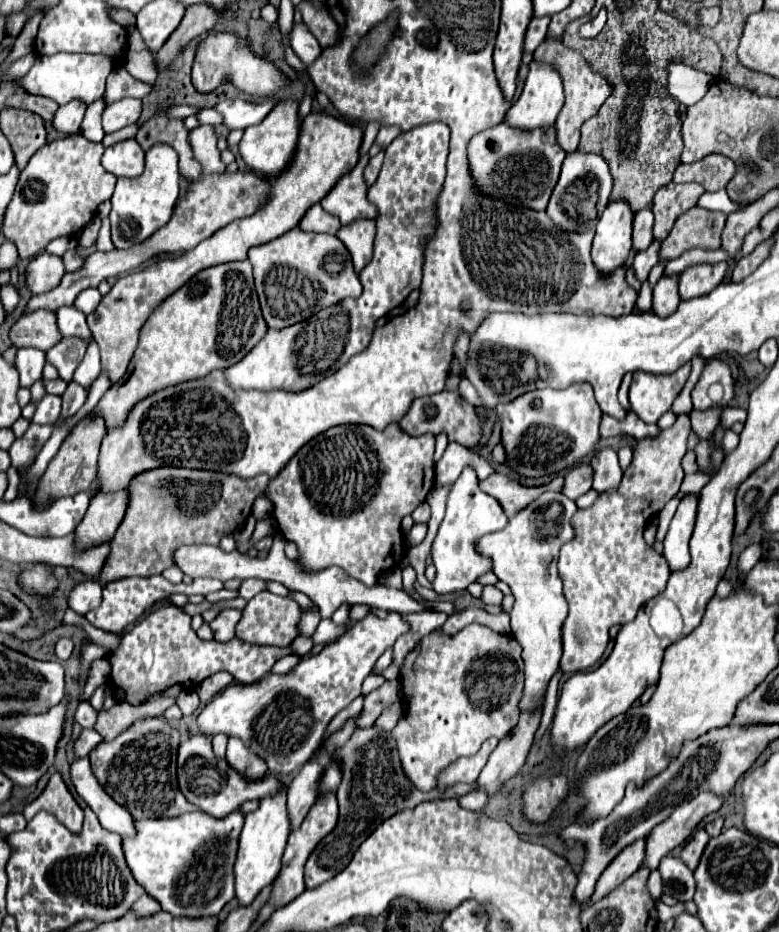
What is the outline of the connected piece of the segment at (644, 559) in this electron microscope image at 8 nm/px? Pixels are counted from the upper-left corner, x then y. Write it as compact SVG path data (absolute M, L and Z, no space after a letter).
M686 413L678 415L676 423L670 429L664 429L658 437L642 439L634 451L634 459L630 467L624 471L624 479L616 489L608 489L602 493L602 497L588 509L580 509L572 525L576 529L576 537L568 541L558 559L558 571L564 583L564 595L570 605L568 617L562 627L562 661L560 669L566 675L572 675L576 671L586 671L592 667L606 651L608 645L608 629L612 625L624 625L630 623L638 609L652 597L660 595L666 589L666 581L670 577L670 567L666 565L666 559L658 555L652 547L648 547L642 539L642 533L648 525L648 521L662 511L662 507L680 491L684 471L682 471L682 457L686 453L686 439L690 433L690 417Z

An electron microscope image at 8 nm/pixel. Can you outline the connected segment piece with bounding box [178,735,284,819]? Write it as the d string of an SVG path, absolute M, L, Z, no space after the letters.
M196 735L196 737L180 743L180 749L178 749L178 785L190 803L194 803L198 809L202 809L204 813L208 813L216 819L226 817L228 813L238 809L248 799L272 797L284 789L284 783L276 775L268 775L258 783L248 783L224 759L214 757L210 739L204 735Z

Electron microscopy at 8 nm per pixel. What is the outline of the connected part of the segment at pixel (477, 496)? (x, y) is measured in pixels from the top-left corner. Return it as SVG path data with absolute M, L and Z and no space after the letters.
M464 467L456 483L450 487L448 501L446 501L446 515L440 523L438 535L432 543L432 561L436 567L436 581L434 589L436 593L450 593L458 589L466 589L470 583L474 583L478 577L490 571L490 557L482 557L482 553L476 551L476 539L504 529L508 525L506 513L502 513L502 505L494 501L488 493L482 493L478 487L478 475L474 467Z

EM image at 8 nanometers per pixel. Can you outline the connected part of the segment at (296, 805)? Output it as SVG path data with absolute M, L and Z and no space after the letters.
M318 753L310 763L306 763L300 773L288 785L288 819L292 831L304 821L306 813L316 801L316 783L322 775L324 767L328 765L330 757L326 753Z

